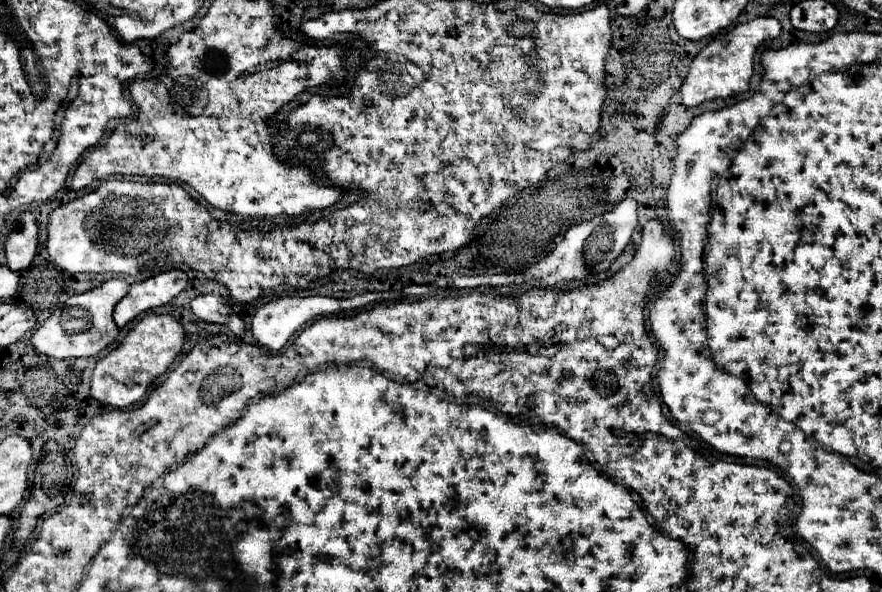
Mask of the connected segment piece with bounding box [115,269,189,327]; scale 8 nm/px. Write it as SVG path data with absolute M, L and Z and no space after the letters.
M173 269L153 275L141 283L133 283L131 291L115 307L117 327L125 327L129 321L133 321L135 317L139 317L149 309L167 305L187 287L187 281L189 279L183 271Z

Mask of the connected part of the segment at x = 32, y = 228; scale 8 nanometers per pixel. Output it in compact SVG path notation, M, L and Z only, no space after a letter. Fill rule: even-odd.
M29 211L21 213L17 229L9 233L9 239L5 243L7 267L11 271L23 271L31 265L37 251L37 239L39 239L39 227L35 215Z

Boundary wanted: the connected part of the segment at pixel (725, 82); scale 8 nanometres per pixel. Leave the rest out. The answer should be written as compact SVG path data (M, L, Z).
M759 17L749 23L741 23L733 27L727 34L717 36L707 47L699 51L699 55L693 59L689 75L681 87L683 103L689 107L695 107L703 101L713 99L727 99L731 95L747 93L749 91L749 79L753 77L755 67L755 53L757 49L769 41L779 37L781 23L773 17Z

